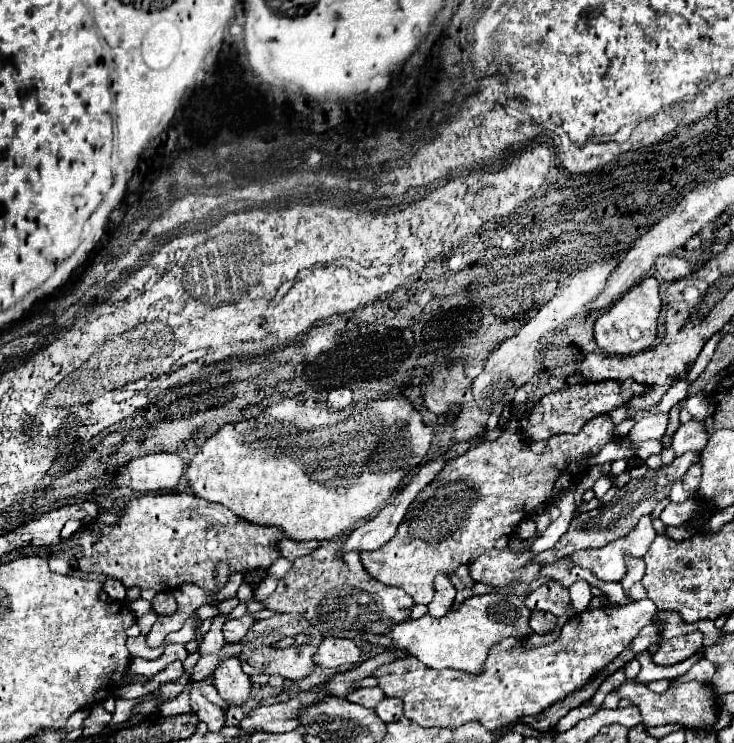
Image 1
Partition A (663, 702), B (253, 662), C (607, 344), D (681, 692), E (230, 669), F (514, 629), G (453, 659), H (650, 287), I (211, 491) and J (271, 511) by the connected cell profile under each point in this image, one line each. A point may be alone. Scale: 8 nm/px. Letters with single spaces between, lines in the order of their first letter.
A D
B
C H
E
F G
I J

